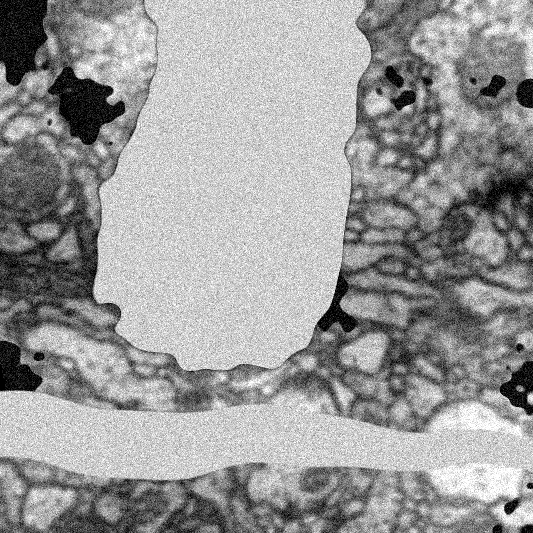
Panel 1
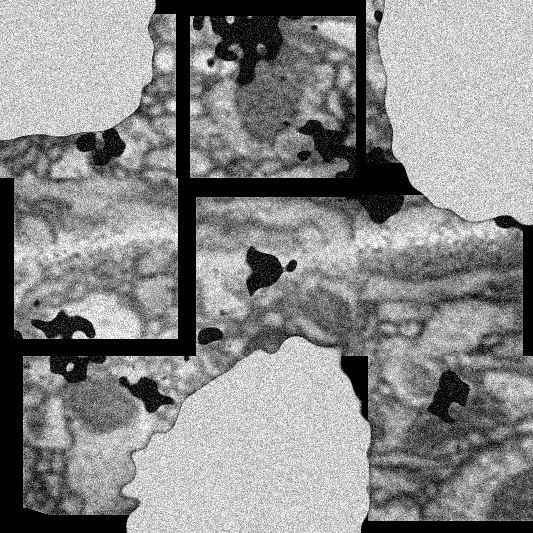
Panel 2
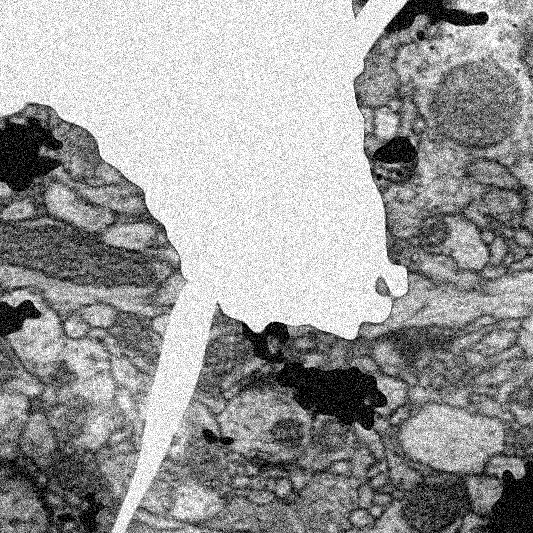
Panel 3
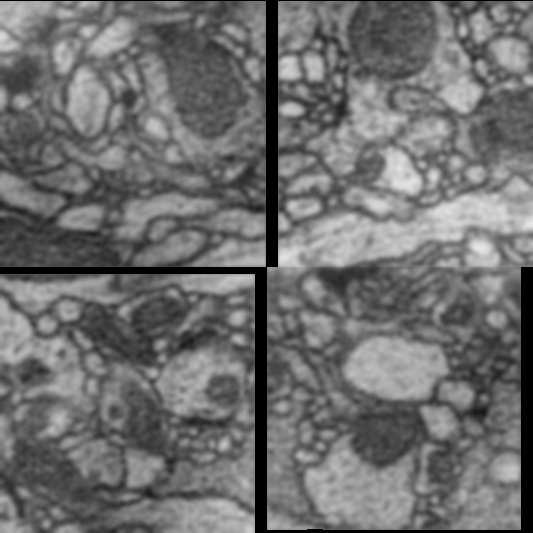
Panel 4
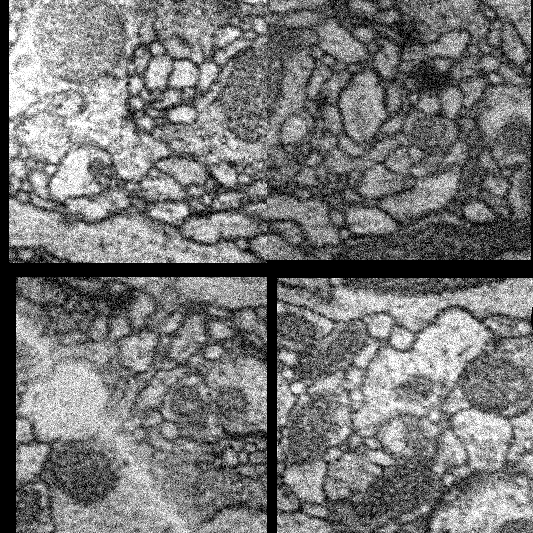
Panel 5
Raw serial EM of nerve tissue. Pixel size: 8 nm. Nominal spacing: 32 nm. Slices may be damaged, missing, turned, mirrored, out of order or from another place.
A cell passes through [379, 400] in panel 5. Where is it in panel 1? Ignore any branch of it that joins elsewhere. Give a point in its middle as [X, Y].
[101, 364]

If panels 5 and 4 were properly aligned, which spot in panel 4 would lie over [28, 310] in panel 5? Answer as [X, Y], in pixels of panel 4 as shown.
[422, 285]

